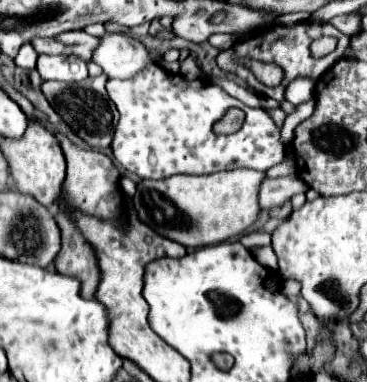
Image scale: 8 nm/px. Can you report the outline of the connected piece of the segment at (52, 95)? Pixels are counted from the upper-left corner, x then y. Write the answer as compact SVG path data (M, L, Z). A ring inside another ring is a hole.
M105 73L99 77L87 77L79 83L63 83L63 81L45 81L41 85L41 91L45 93L47 101L53 105L53 109L71 125L71 129L91 147L103 149L109 147L113 139L113 131L119 119L119 111L113 107L113 101L105 95Z

